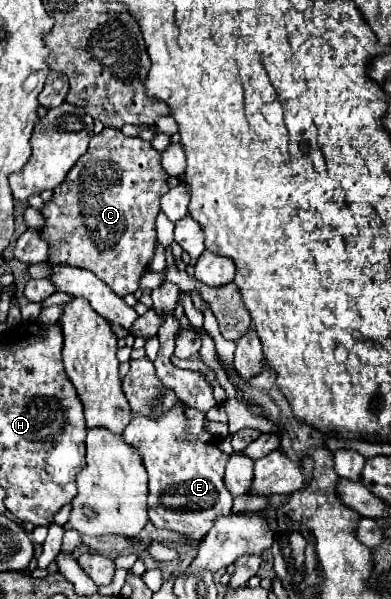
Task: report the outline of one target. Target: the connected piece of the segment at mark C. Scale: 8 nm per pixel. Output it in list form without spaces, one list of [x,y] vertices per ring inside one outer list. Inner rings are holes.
[[[104,129],[94,135],[88,151],[76,161],[64,181],[54,189],[54,197],[46,201],[40,211],[46,221],[40,235],[50,247],[48,263],[88,269],[110,285],[110,289],[120,297],[134,293],[156,251],[154,223],[160,213],[160,197],[170,189],[166,179],[168,175],[160,165],[160,151],[152,149],[150,141],[142,141],[140,137],[124,137],[116,129]]]

